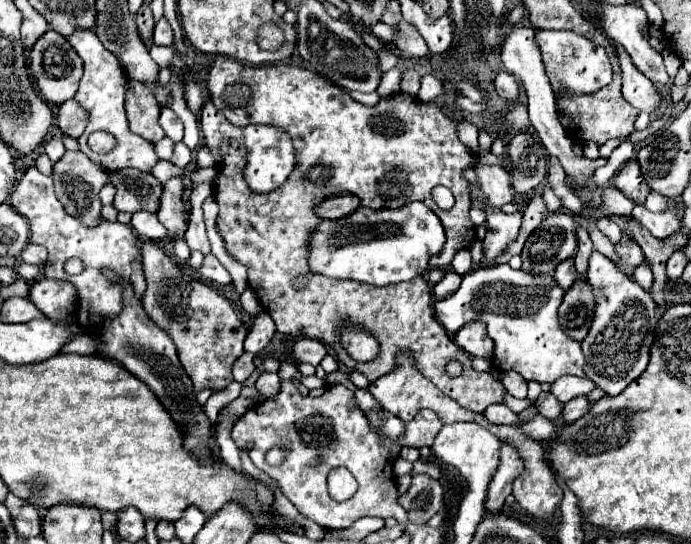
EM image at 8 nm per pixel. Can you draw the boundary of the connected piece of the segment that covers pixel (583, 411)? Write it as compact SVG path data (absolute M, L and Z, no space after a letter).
M576 396L574 400L566 402L566 404L564 404L564 412L562 412L564 422L566 422L566 424L570 424L570 422L580 420L582 416L586 416L586 414L588 414L590 406L592 406L592 402L590 402L586 396Z

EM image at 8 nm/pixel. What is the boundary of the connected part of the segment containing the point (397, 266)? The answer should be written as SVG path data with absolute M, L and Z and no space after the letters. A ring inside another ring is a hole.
M410 202L396 210L360 206L346 218L320 220L310 244L310 272L374 286L412 280L428 270L430 258L442 252L444 240L442 222L424 202Z

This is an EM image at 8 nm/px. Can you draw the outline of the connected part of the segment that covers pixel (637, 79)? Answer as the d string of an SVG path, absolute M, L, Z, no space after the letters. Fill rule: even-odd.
M616 46L620 66L622 66L622 96L624 100L644 112L654 112L660 104L660 94L656 86L636 70L636 66L630 62L630 56L622 50L622 46Z

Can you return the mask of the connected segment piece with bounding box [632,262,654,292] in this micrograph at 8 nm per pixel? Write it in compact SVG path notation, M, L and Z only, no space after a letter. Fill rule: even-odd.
M644 262L644 264L640 264L640 266L636 266L634 268L634 274L632 274L632 278L634 278L634 282L638 282L646 292L650 290L650 286L652 286L652 270L650 270L650 266Z

